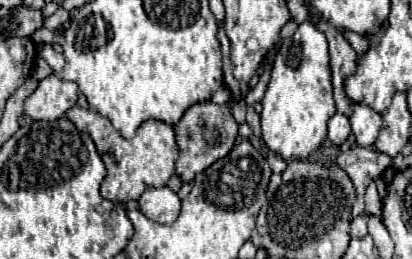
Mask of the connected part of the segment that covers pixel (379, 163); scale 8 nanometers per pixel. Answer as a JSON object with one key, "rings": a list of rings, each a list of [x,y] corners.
{"rings":[[[354,146],[354,148],[342,150],[340,156],[336,158],[336,164],[354,182],[357,194],[356,202],[352,206],[352,217],[354,219],[358,214],[362,214],[365,211],[364,190],[368,188],[368,184],[372,180],[382,176],[382,172],[392,166],[392,158],[386,156],[386,154],[380,154],[374,148]]]}

